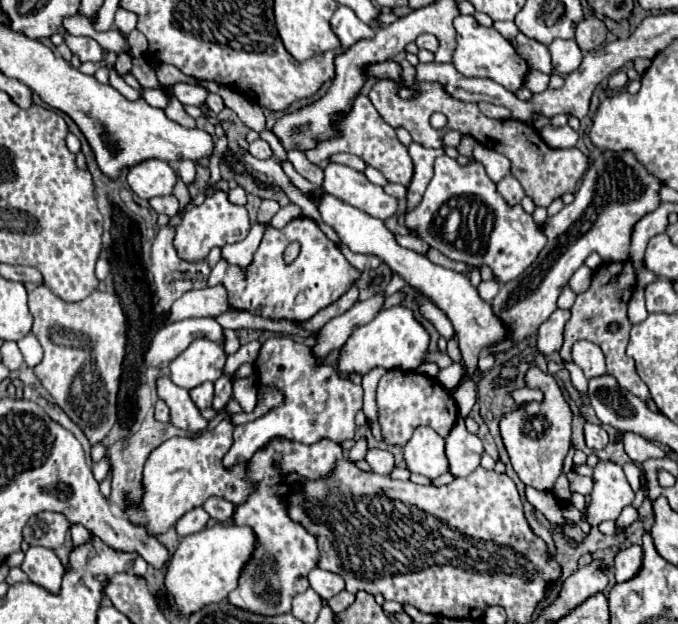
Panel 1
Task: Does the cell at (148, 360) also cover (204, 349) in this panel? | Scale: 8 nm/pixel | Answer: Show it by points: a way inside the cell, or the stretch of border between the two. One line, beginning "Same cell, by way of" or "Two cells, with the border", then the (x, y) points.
Two cells, with the border (165, 367), (198, 338), (207, 338), (212, 340), (212, 342), (223, 345)

